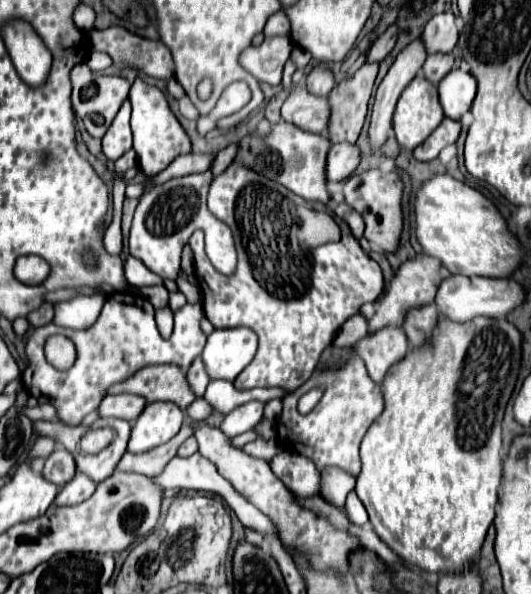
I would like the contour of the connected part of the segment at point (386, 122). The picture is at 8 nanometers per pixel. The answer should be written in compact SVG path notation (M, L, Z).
M420 40L406 46L398 58L394 60L392 68L388 70L386 78L380 82L372 106L372 122L368 128L368 144L374 154L382 150L388 140L388 130L392 126L392 114L402 90L414 80L418 70L426 60L426 50Z

